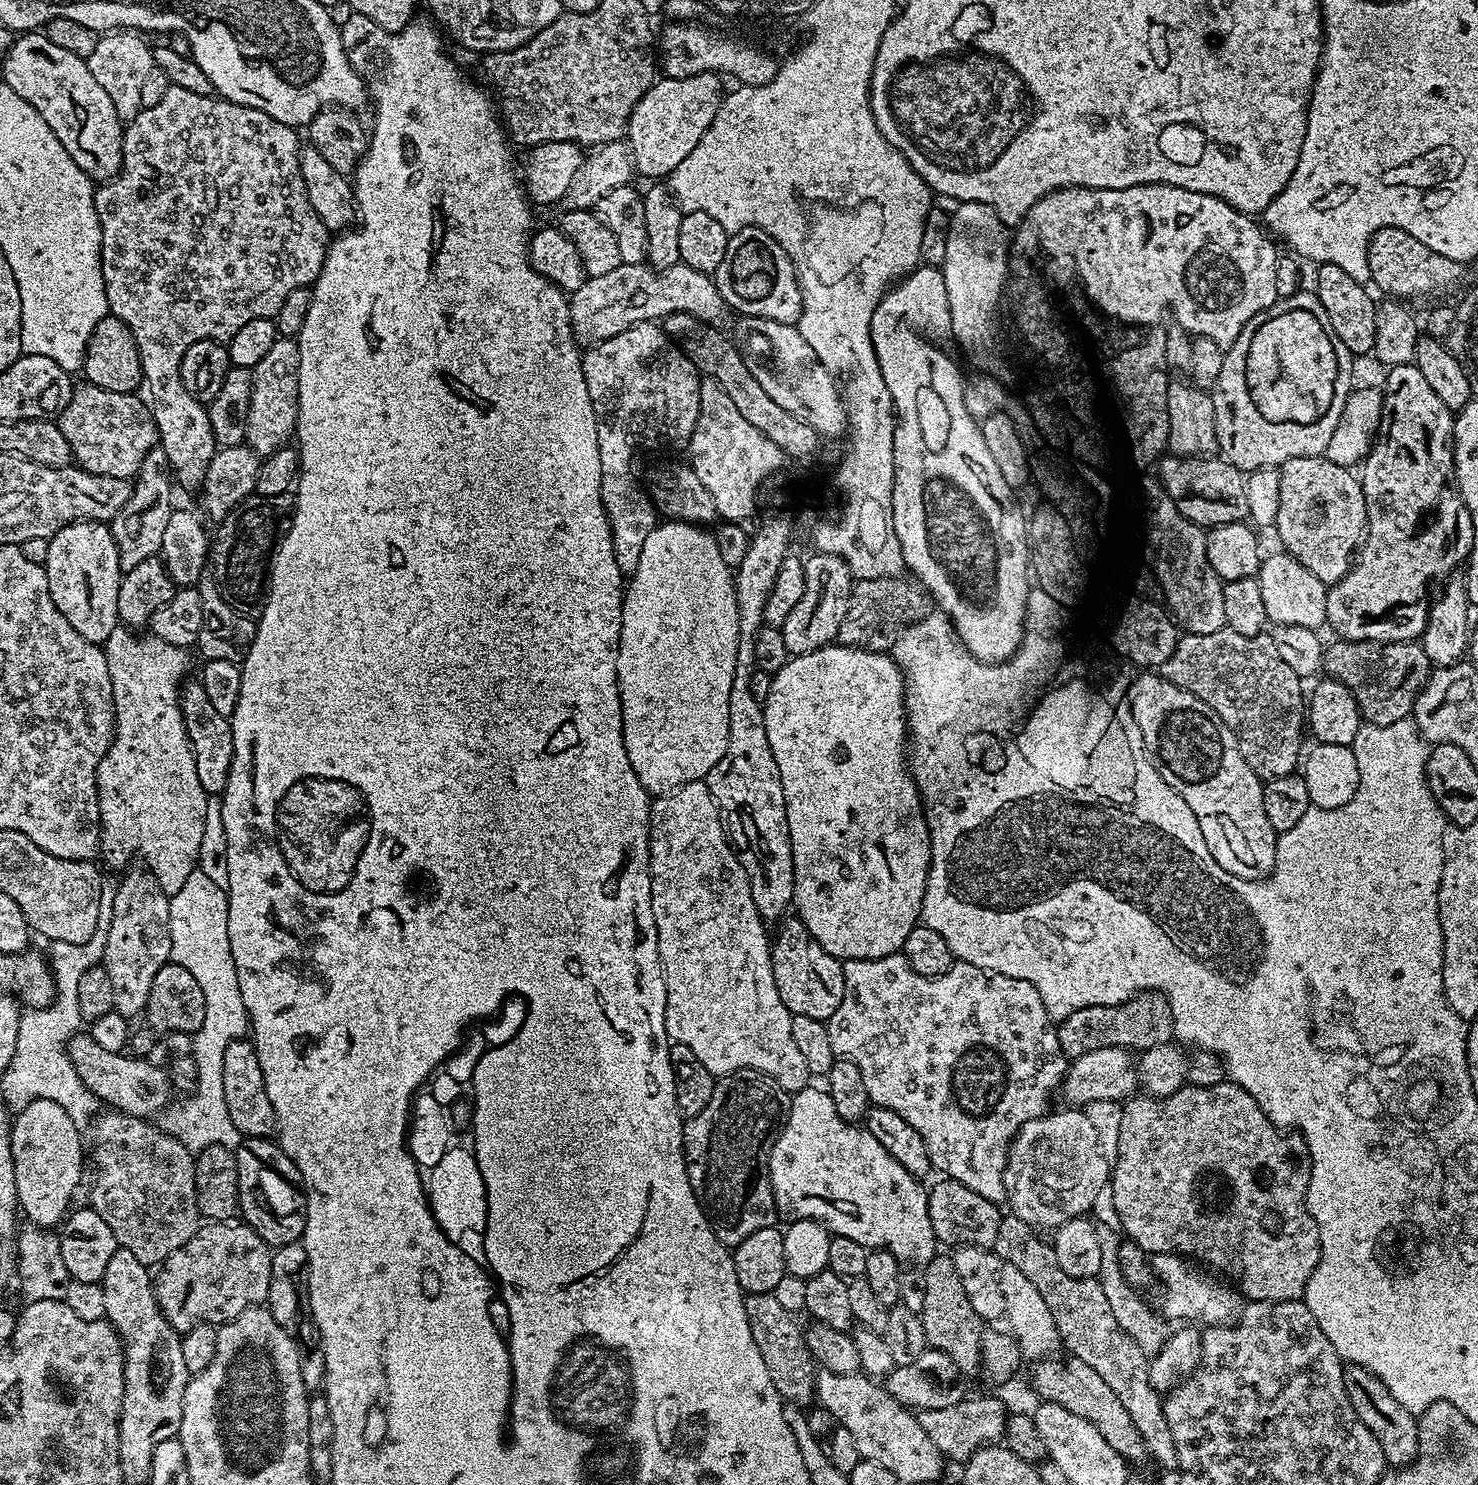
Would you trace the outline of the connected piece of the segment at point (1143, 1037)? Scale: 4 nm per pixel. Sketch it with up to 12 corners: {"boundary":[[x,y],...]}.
{"boundary":[[1160,992],[1086,1006],[1056,1033],[1075,1058],[1106,1046],[1146,1052],[1176,1025]]}

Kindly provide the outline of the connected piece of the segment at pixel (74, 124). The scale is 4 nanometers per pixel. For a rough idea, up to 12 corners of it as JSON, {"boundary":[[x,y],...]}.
{"boundary":[[43,31],[13,39],[3,83],[94,182],[124,124],[87,60]]}

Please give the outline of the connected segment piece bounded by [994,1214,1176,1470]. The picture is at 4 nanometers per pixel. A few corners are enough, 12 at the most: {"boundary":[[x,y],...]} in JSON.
{"boundary":[[1008,1214],[994,1250],[1034,1282],[1061,1345],[1098,1370],[1149,1457],[1175,1469],[1149,1357],[1099,1279],[1070,1278]]}

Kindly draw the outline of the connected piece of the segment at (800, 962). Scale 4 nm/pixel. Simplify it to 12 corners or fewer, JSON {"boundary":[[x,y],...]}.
{"boundary":[[798,918],[771,937],[774,986],[793,1016],[827,1022],[844,965]]}

